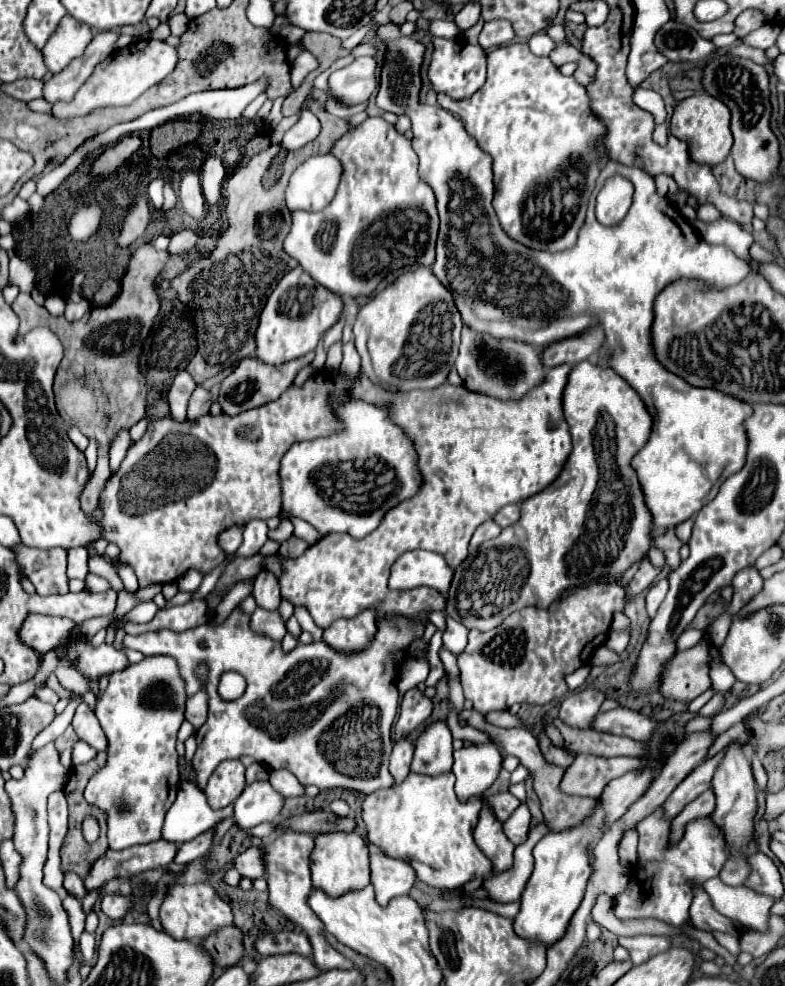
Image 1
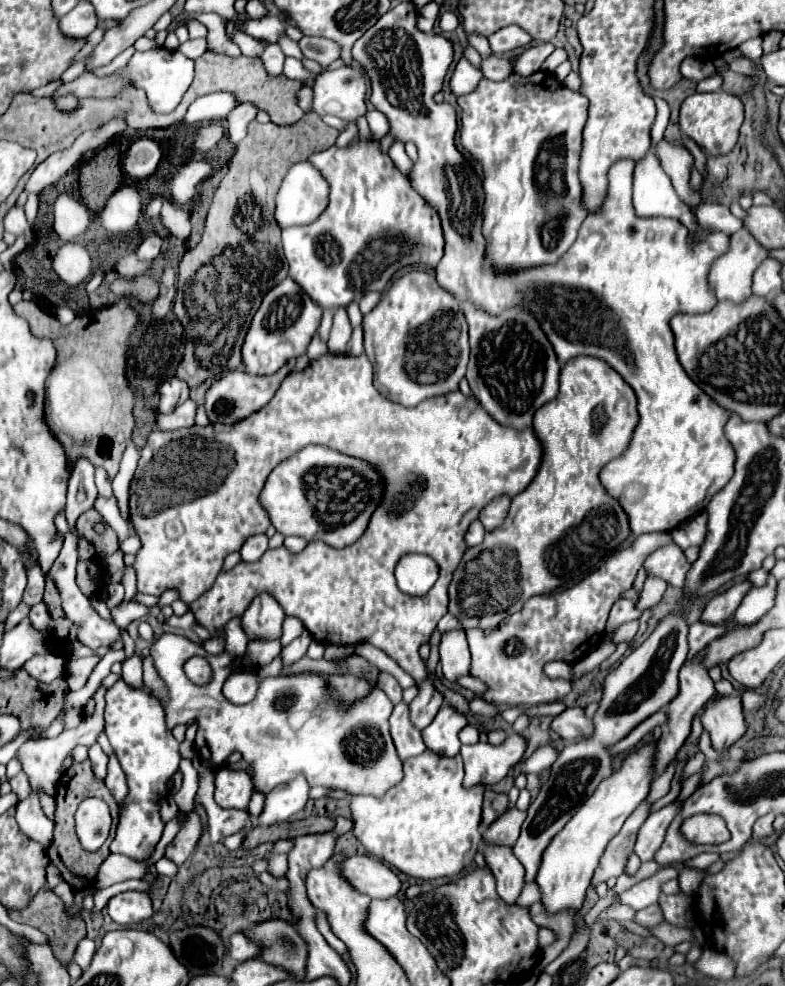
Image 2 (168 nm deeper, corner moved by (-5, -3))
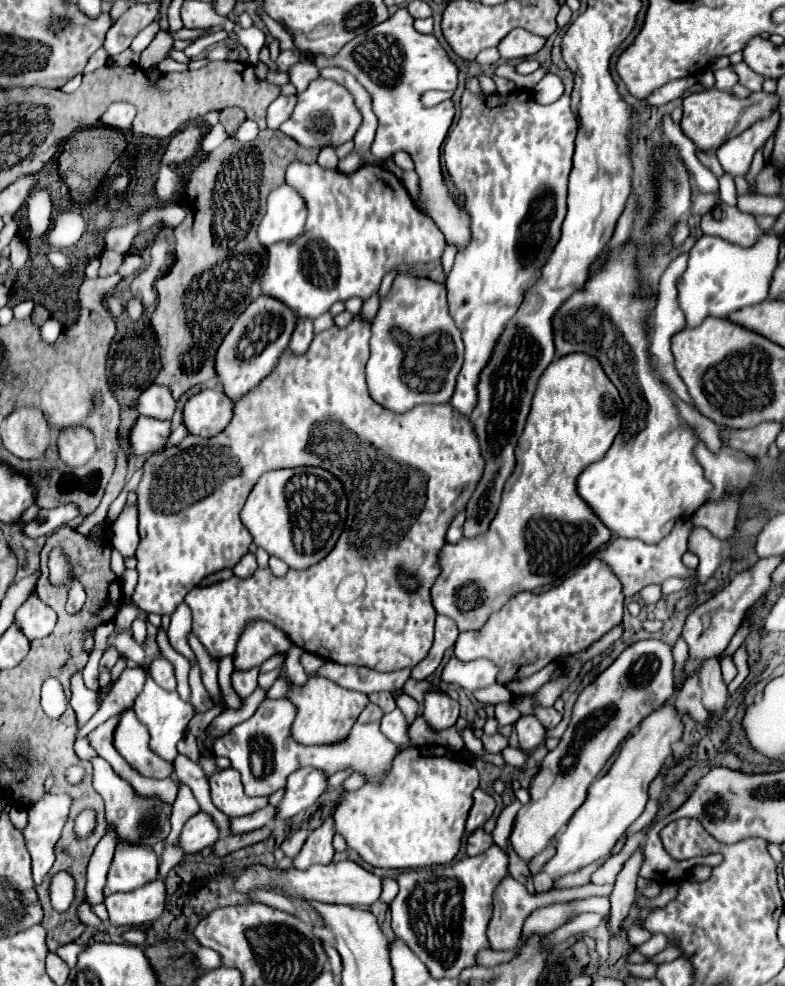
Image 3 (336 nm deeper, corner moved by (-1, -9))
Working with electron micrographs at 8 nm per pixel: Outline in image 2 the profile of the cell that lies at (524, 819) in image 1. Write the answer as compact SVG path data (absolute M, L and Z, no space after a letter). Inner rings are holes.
M518 808L508 810L506 814L502 814L498 818L498 822L494 822L490 826L490 830L484 834L484 842L486 844L506 844L506 846L514 846L514 842L518 840L522 822L526 820L526 812L520 812Z

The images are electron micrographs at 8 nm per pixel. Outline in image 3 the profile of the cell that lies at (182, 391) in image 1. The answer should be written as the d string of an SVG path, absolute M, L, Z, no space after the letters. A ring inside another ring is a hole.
M150 386L146 392L142 392L136 410L140 416L150 416L158 420L170 420L174 414L176 402L168 388L164 386Z

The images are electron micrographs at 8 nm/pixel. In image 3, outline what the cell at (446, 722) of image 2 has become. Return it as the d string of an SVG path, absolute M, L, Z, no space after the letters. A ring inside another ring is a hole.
M432 688L424 696L422 714L434 730L444 730L454 726L458 720L458 702L452 700L446 692Z

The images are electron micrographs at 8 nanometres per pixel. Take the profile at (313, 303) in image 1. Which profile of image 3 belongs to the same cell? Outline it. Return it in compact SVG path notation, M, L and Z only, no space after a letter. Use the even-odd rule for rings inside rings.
M260 296L258 300L248 304L248 308L242 312L242 316L238 316L234 326L220 342L214 356L216 376L230 400L240 400L240 396L250 392L250 388L256 388L264 380L264 376L272 372L280 354L288 348L294 326L296 314L270 296Z

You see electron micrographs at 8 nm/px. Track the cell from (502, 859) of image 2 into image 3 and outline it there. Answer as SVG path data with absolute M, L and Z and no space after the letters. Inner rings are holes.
M506 876L500 886L496 888L494 892L494 916L488 924L488 942L490 942L490 948L500 952L500 950L514 950L518 944L520 944L520 936L522 936L522 924L524 920L536 910L536 908L542 908L542 906L550 906L554 902L568 902L568 900L576 900L576 898L588 898L588 896L608 896L612 892L612 884L604 884L604 886L596 886L596 884L586 884L586 886L580 886L580 888L570 888L570 890L554 890L554 892L544 892L544 894L534 894L530 896L528 890L516 882L512 876Z

